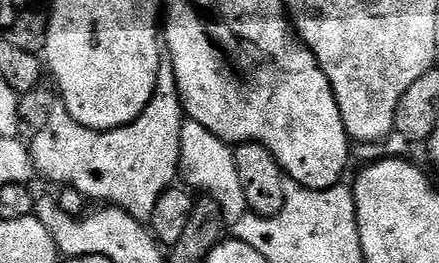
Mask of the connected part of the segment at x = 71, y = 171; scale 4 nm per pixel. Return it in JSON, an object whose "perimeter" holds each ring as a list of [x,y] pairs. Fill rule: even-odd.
{"perimeter":[[[163,61],[149,105],[129,125],[112,131],[90,131],[69,117],[63,102],[56,102],[35,140],[30,140],[31,159],[40,176],[75,188],[87,201],[96,199],[96,204],[119,207],[134,219],[147,221],[153,205],[157,205],[157,197],[179,175],[179,138],[184,118],[175,74],[170,62]]]}

